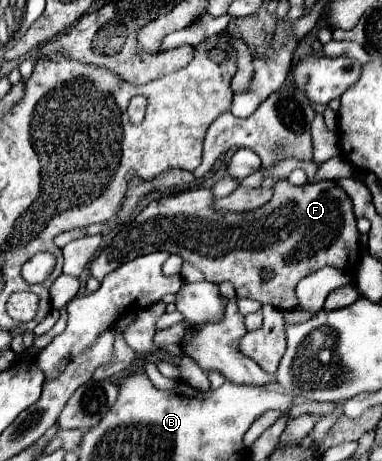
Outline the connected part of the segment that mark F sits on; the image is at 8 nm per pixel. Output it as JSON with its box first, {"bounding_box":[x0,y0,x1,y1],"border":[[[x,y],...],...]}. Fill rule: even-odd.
{"bounding_box":[91,181,359,311],"border":[[[279,181],[273,199],[247,217],[227,217],[223,211],[215,211],[213,203],[211,189],[193,189],[151,201],[91,263],[91,277],[103,281],[107,273],[139,255],[167,251],[191,261],[211,283],[231,281],[239,299],[247,297],[289,311],[297,307],[295,285],[303,277],[327,265],[349,271],[359,261],[353,203],[335,181],[305,183],[301,187]],[[305,239],[307,251],[299,251]]]}

